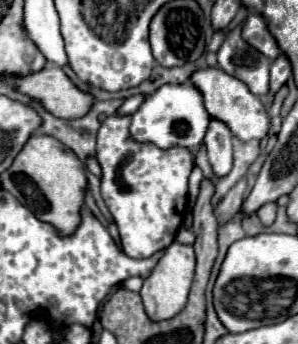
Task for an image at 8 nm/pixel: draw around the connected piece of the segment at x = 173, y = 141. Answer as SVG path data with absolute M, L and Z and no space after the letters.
M189 82L185 84L165 84L157 88L153 94L149 94L143 104L137 108L137 112L131 116L131 138L141 144L155 144L161 150L169 150L175 146L183 148L195 148L203 142L207 126L211 122L211 116L207 114L203 106L203 96L201 92L191 86Z

